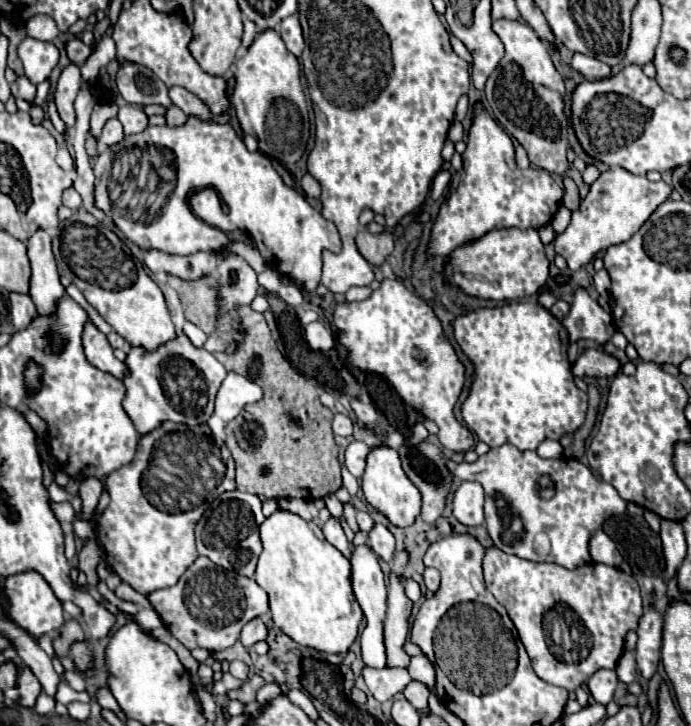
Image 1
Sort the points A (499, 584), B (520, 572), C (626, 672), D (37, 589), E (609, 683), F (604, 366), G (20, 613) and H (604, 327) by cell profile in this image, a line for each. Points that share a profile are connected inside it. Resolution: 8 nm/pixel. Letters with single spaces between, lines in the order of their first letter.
A B
C
D G
E
F
H

